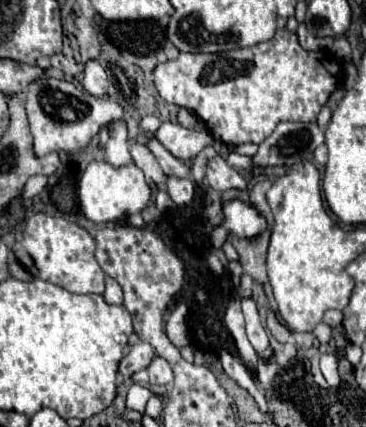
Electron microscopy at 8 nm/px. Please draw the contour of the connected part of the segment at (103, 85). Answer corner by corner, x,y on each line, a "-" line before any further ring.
91,60
85,64
85,78
83,78
83,88
91,94
91,96
105,96
107,94
107,74
101,68
101,64
97,60

